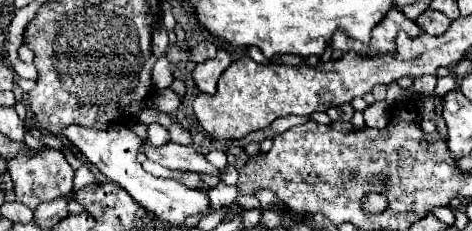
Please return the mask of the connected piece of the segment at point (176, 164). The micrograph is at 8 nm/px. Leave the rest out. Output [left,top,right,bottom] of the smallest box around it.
[146,142,218,176]

